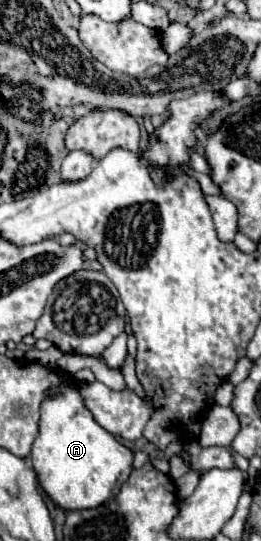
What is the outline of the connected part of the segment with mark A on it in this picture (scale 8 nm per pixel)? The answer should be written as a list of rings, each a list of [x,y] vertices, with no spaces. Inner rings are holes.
[[[63,383],[53,391],[57,397],[43,401],[41,407],[39,435],[31,451],[33,469],[43,491],[63,511],[99,507],[115,497],[119,477],[125,477],[131,471],[133,453],[93,419],[85,409],[77,387]]]

